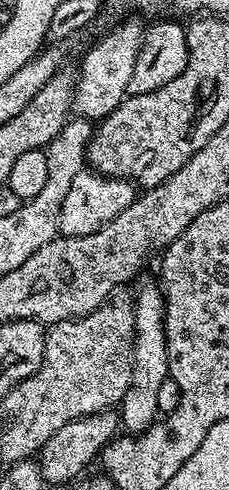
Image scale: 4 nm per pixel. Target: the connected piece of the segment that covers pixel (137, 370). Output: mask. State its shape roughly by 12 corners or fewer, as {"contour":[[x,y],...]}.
{"contour":[[163,291],[135,293],[131,387],[121,425],[143,434],[160,416],[169,380]]}

